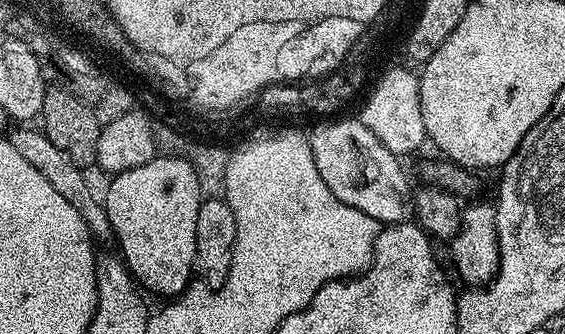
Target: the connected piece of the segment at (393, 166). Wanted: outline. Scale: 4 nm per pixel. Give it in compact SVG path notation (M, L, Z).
M364 119L357 120L333 120L330 124L321 124L314 132L308 133L311 154L315 158L315 166L319 170L319 178L327 182L327 190L339 198L347 206L355 210L363 210L371 218L375 218L378 224L388 226L391 224L406 223L414 215L413 198L414 189L409 189L409 176L405 173L402 161L375 134L371 134L369 127L365 125Z

